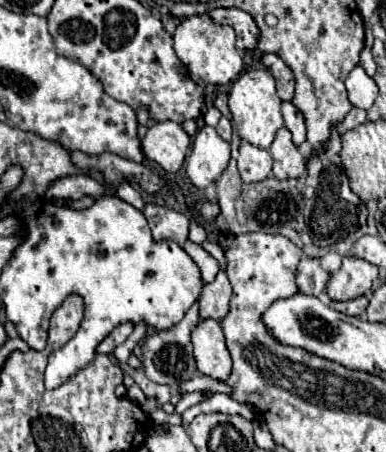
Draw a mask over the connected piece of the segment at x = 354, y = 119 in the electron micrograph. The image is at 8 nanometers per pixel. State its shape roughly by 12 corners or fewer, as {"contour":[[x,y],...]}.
{"contour":[[353,107],[337,125],[341,133],[365,123],[365,111]]}

